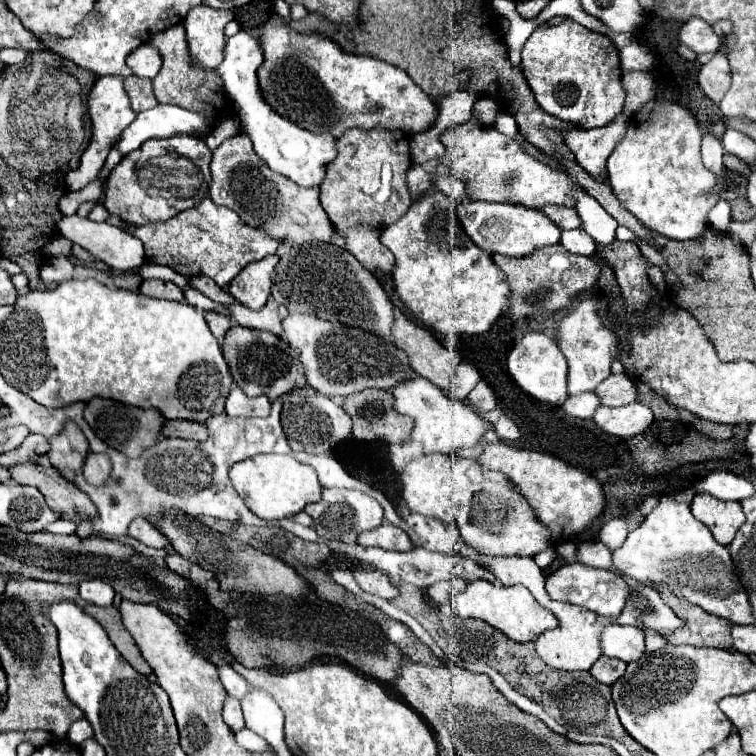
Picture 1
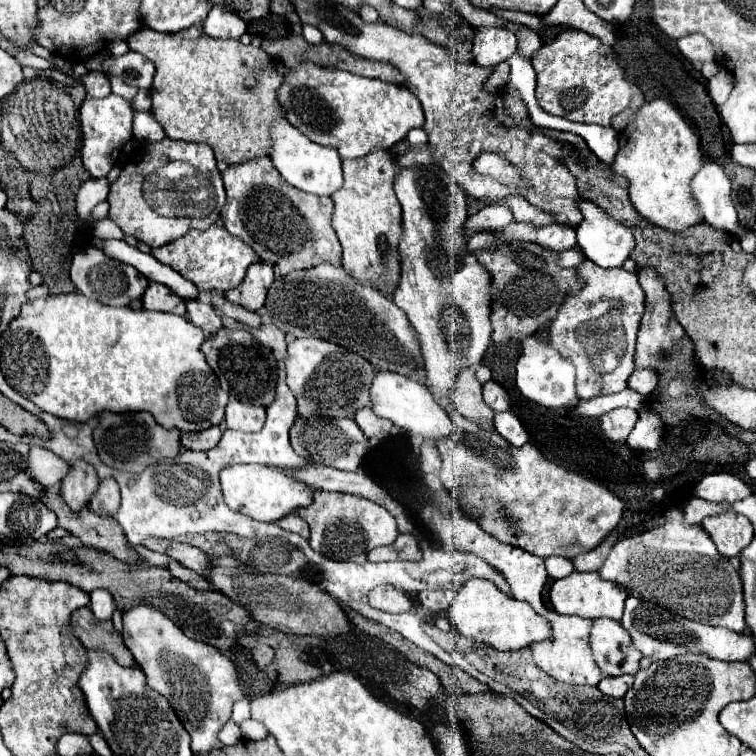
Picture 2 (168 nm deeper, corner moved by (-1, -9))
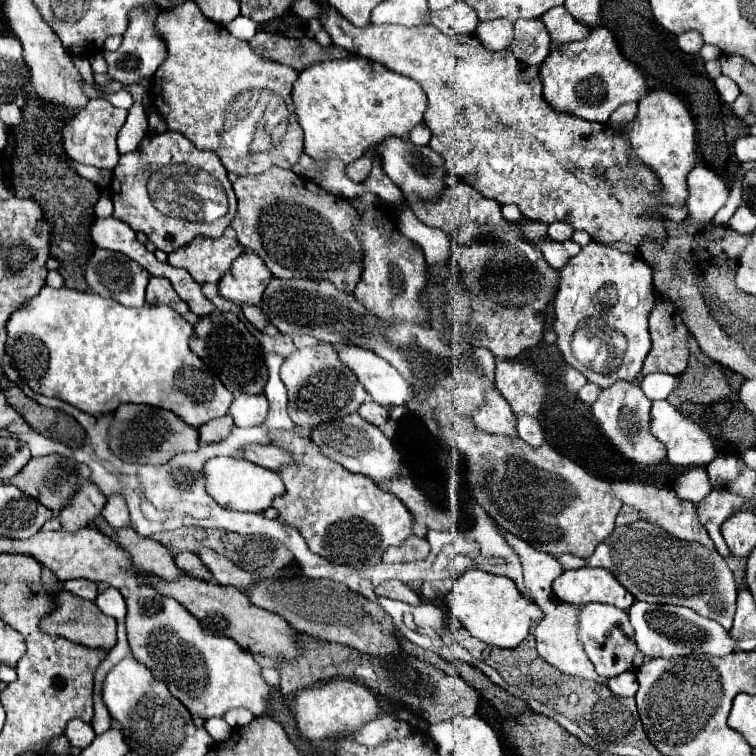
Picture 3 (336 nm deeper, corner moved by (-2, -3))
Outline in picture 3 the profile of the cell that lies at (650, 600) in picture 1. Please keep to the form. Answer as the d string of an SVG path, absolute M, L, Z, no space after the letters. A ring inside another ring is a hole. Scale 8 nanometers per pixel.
M635 601L629 609L629 619L635 629L635 641L645 657L687 657L687 655L729 655L735 651L731 635L715 621L701 617L689 607L679 605L655 605Z

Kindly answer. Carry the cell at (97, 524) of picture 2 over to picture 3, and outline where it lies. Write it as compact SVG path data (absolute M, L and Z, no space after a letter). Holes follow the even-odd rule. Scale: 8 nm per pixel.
M99 521L99 531L107 537L111 537L113 531L113 539L117 539L117 543L131 555L131 561L139 571L147 575L157 575L165 581L177 581L183 577L183 571L173 561L173 553L159 541L141 537L131 527L115 531L105 521Z

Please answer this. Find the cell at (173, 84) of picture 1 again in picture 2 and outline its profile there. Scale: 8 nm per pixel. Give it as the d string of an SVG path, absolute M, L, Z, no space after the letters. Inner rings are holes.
M200 25L188 27L178 33L158 33L154 29L142 27L140 31L128 37L128 45L132 51L156 63L156 77L150 89L152 113L154 113L154 119L162 125L166 137L194 141L194 143L208 143L214 149L216 159L222 159L228 165L240 163L252 157L260 157L260 155L266 155L266 151L270 151L270 141L266 139L266 123L270 121L270 111L278 111L278 115L282 115L282 109L276 101L276 89L282 83L282 73L276 69L276 65L264 67L258 79L258 87L254 87L254 91L246 91L242 85L244 77L252 69L260 69L262 63L270 59L268 53L262 51L262 47L252 43L242 45L238 41L206 39L206 35L202 35Z

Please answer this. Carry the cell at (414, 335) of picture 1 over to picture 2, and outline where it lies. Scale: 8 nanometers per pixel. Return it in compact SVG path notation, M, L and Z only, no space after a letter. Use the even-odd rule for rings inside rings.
M464 369L458 375L456 389L452 393L452 401L456 409L470 421L490 421L494 417L494 411L490 411L482 399L482 385L474 377L474 369Z

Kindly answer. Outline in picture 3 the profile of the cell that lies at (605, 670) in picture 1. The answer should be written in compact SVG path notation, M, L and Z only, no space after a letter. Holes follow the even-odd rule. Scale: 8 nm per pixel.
M621 673L619 677L609 679L609 689L619 697L635 697L639 683L635 673Z

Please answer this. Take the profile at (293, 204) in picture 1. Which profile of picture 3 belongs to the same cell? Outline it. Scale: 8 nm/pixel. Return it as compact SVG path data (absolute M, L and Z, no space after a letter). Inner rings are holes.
M271 167L261 175L239 177L233 189L239 201L235 221L231 223L237 241L255 251L273 277L327 279L339 291L353 293L363 271L363 245L355 233L359 213L347 199L327 195L313 181L279 167Z

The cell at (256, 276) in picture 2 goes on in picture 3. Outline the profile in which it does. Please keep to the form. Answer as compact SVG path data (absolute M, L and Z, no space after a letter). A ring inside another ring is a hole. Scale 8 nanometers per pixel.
M245 251L233 261L227 277L221 277L219 295L237 305L259 305L269 281L271 271L265 267L263 259L251 251Z

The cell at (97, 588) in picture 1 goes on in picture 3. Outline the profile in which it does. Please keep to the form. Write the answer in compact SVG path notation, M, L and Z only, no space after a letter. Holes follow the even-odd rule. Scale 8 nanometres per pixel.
M113 587L105 589L103 593L99 593L99 597L97 597L95 603L97 603L97 607L99 607L105 615L115 617L115 619L123 619L125 613L127 613L127 605L125 605L123 595L121 595L117 589L113 589Z

